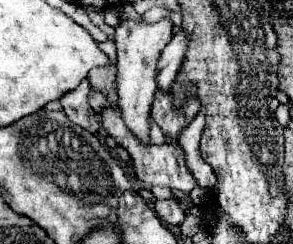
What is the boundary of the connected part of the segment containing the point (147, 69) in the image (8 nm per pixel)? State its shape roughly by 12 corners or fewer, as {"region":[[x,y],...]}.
{"region":[[170,18],[116,26],[118,104],[148,138]]}

